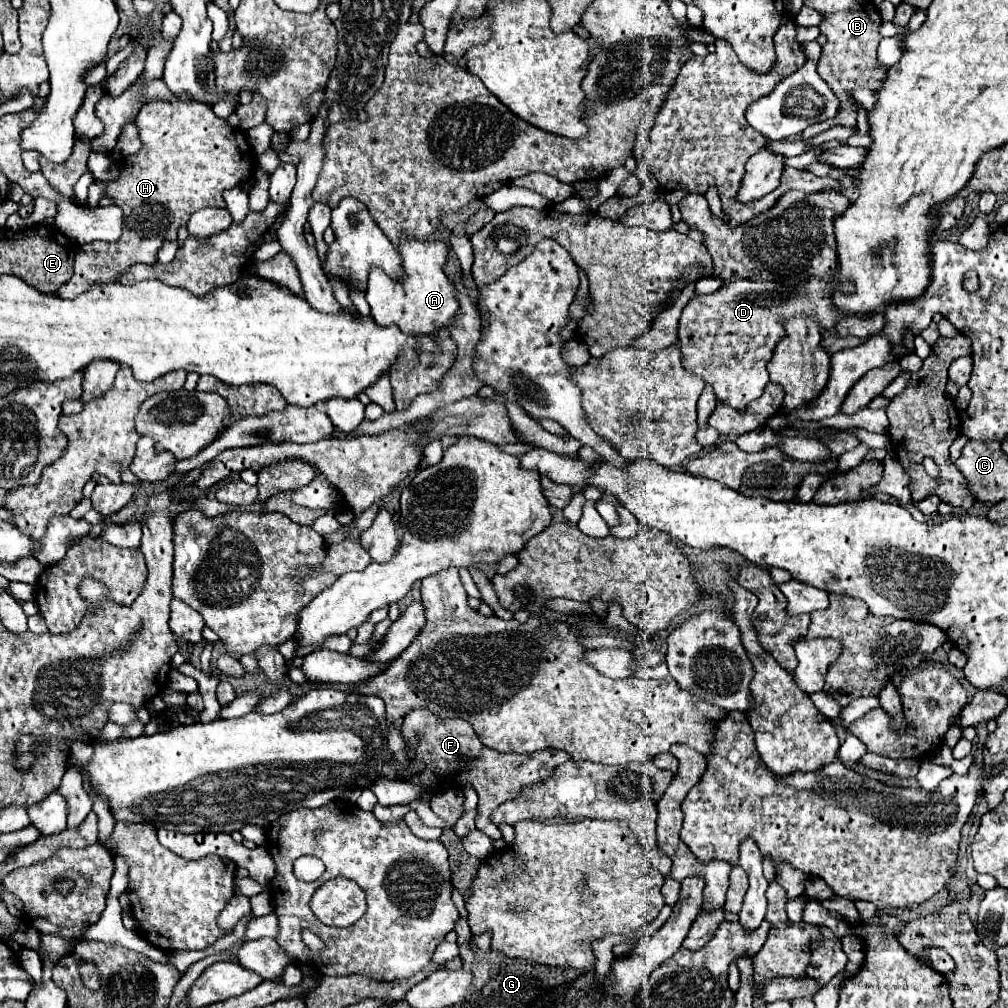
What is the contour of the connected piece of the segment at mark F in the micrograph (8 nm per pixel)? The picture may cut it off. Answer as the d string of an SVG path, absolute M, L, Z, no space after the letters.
M413 709L401 725L401 733L405 739L419 737L415 757L411 763L399 773L401 781L411 785L419 785L431 793L439 793L439 789L463 789L473 787L479 795L477 805L477 819L475 827L489 835L491 839L501 839L497 825L491 821L491 813L505 801L515 799L523 785L547 779L553 769L565 761L569 761L567 753L563 751L537 751L535 755L521 755L521 753L501 753L495 749L485 747L471 725L463 719L437 719L427 709Z

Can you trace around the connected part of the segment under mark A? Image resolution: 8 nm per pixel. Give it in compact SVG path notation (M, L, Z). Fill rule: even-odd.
M403 239L397 249L403 257L407 277L401 283L395 283L381 269L371 271L365 293L367 303L371 305L371 317L377 325L397 325L407 335L431 335L447 329L459 311L455 287L443 273L447 245L441 241Z

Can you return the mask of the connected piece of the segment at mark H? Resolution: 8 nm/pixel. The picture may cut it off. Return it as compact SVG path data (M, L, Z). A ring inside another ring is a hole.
M149 101L141 107L137 115L137 125L143 137L143 149L135 157L127 157L121 163L121 177L107 183L109 197L117 201L117 205L125 213L125 229L123 237L115 243L95 241L89 245L81 245L75 255L75 273L67 285L59 289L59 295L77 297L89 285L115 283L117 275L125 273L131 265L137 263L155 263L157 251L165 241L177 239L177 229L187 225L189 217L203 207L225 207L223 189L231 189L251 177L251 169L255 167L255 155L249 151L245 133L241 129L231 127L225 119L219 119L211 107L189 101Z

